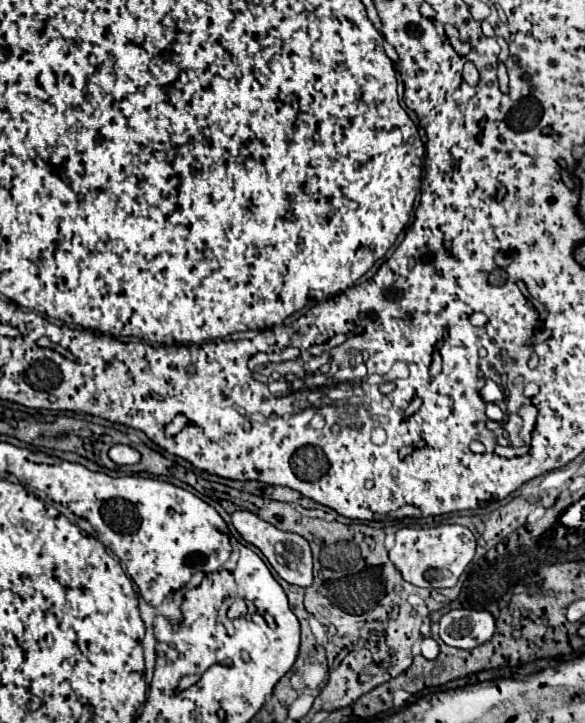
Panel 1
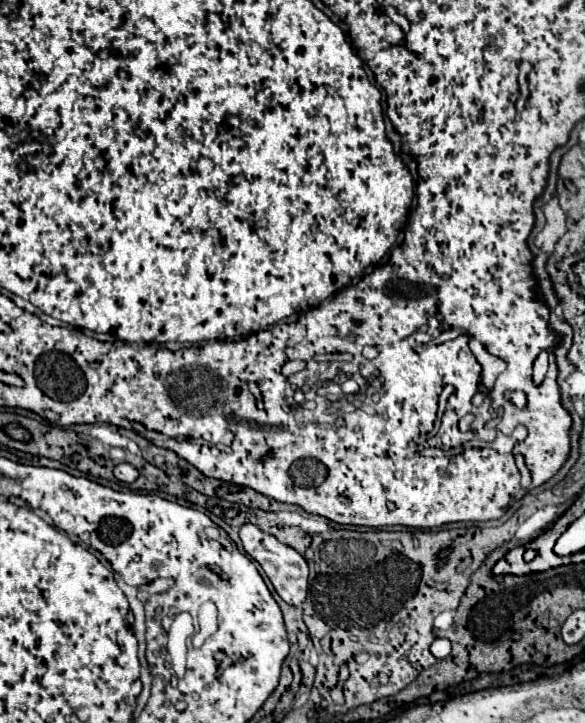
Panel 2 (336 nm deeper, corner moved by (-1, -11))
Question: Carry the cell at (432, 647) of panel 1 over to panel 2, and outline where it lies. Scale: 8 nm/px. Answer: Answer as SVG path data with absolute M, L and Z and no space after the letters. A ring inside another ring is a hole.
M435 639L433 645L431 645L431 653L433 653L437 659L445 659L445 657L451 653L451 643L449 643L449 639Z

